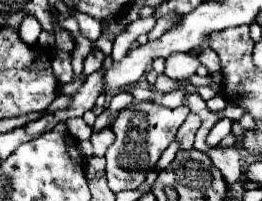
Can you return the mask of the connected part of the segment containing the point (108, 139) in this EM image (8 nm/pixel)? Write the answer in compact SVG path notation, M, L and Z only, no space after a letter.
M109 127L105 131L101 131L101 133L93 133L91 135L91 143L93 143L95 155L97 157L105 157L105 153L107 153L109 145L113 143L113 139L115 139L115 135L113 135L113 131Z

